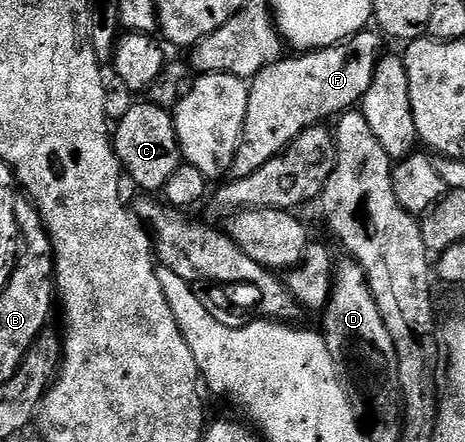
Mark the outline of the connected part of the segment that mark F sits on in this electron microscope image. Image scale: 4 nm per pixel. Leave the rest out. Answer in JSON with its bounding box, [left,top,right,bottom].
[232,28,383,178]

